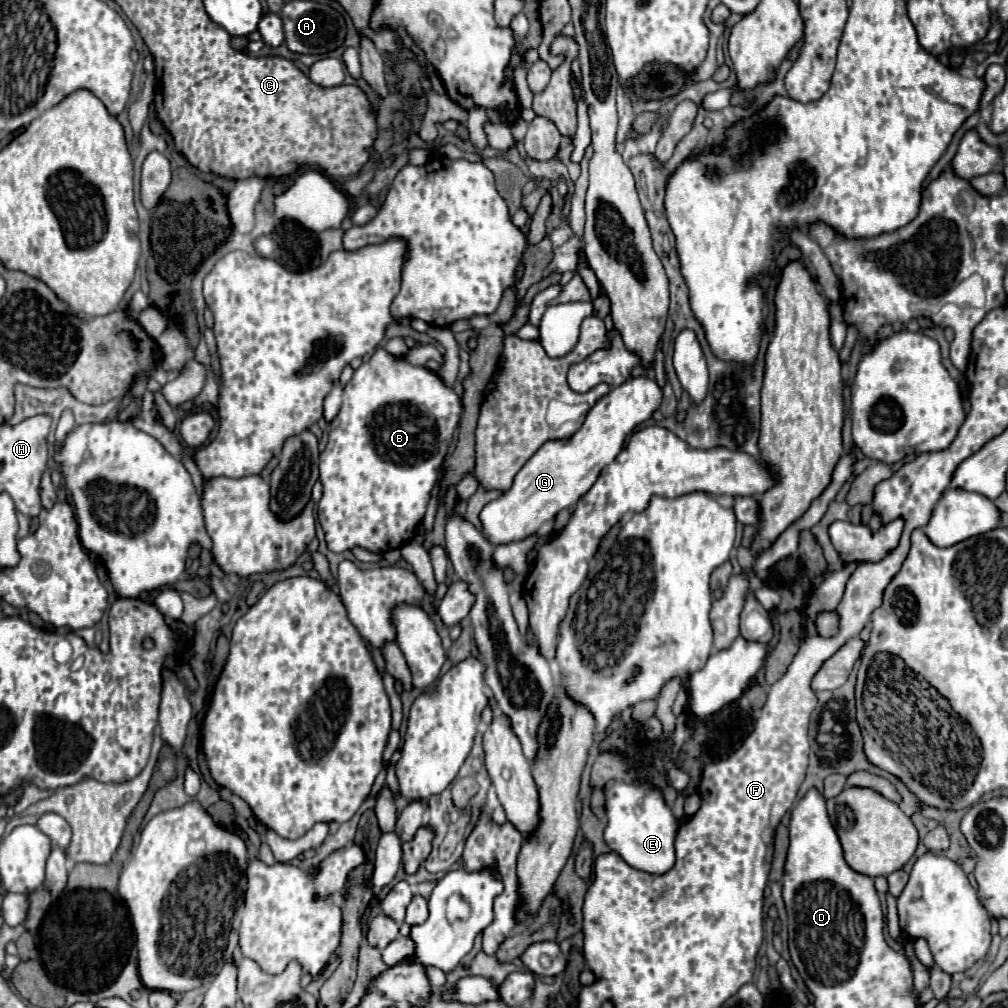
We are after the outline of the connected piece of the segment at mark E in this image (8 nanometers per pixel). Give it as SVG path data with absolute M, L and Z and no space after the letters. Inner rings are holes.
M614 780L604 786L604 794L608 816L604 830L606 844L636 870L644 870L648 874L668 872L674 866L674 836L678 822L666 804L662 790L652 784L626 784L622 780Z

